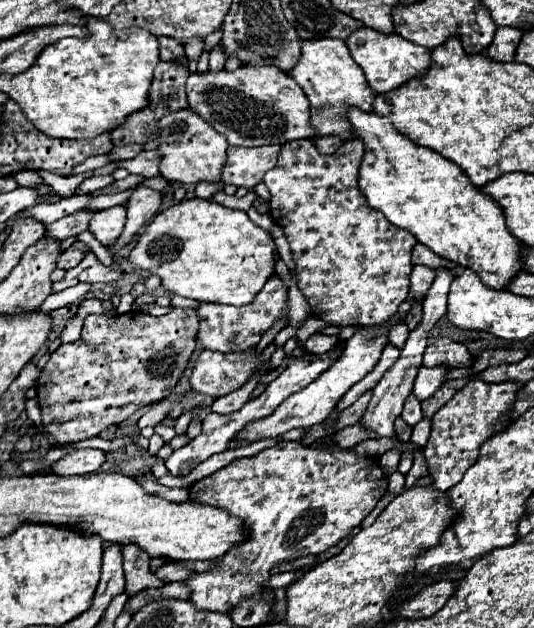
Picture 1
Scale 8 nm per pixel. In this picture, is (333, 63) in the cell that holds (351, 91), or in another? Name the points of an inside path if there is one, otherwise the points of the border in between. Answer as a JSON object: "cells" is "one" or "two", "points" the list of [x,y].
{"cells":"one","points":[[347,83]]}

